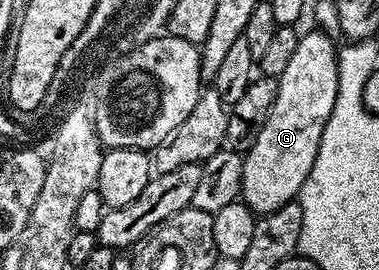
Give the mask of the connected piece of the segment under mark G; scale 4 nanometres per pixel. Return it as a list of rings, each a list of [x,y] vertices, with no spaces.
[[[314,31],[300,35],[289,66],[277,77],[279,89],[273,110],[265,126],[261,126],[261,134],[257,134],[253,146],[243,156],[241,199],[256,214],[277,210],[298,197],[305,178],[309,178],[309,170],[313,170],[325,122],[333,114],[333,102],[337,102],[337,44],[324,31]]]

